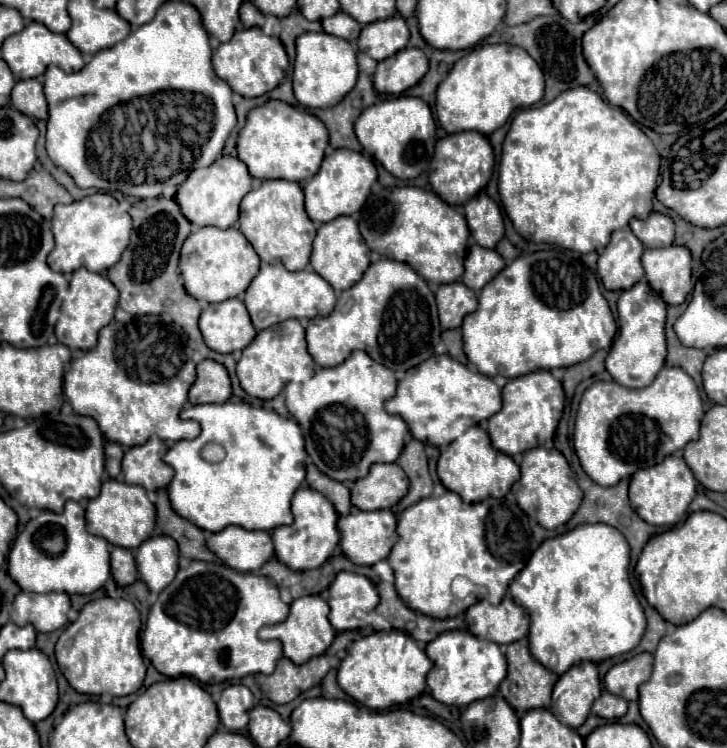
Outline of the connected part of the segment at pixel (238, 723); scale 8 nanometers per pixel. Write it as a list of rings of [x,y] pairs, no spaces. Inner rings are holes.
[[[243,684],[227,686],[221,694],[221,700],[217,702],[221,722],[225,724],[225,728],[229,728],[233,732],[241,732],[247,728],[249,712],[253,706],[255,706],[253,694]]]

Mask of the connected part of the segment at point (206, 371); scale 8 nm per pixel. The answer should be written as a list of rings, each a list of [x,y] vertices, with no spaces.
[[[203,360],[197,364],[197,380],[189,390],[191,404],[227,402],[231,398],[231,380],[223,364],[215,360]]]

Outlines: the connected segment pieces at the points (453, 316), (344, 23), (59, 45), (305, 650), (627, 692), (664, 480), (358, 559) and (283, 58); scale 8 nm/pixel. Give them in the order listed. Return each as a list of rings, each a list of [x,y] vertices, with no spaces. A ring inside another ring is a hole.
[[[463,282],[443,284],[437,290],[437,306],[439,306],[439,320],[443,328],[459,328],[463,316],[475,312],[477,296],[471,288]]]
[[[337,12],[331,18],[323,18],[321,24],[323,24],[323,30],[327,34],[345,38],[349,42],[355,42],[357,36],[359,36],[359,32],[361,32],[361,24],[357,20],[351,20],[351,16],[347,16],[345,12]]]
[[[29,22],[19,34],[13,34],[9,36],[5,42],[3,42],[3,48],[1,48],[1,56],[3,60],[9,64],[11,72],[15,74],[17,80],[25,80],[25,78],[37,78],[45,72],[45,68],[49,64],[55,64],[59,66],[61,70],[65,72],[79,72],[85,62],[81,58],[81,52],[67,40],[67,36],[63,34],[55,34],[55,32],[49,32],[43,24],[39,22]]]
[[[303,596],[303,598],[297,598],[291,604],[291,612],[289,612],[287,620],[283,620],[283,622],[279,622],[279,624],[275,624],[275,626],[269,628],[269,638],[281,640],[283,654],[291,662],[303,664],[309,658],[321,656],[333,644],[333,638],[335,638],[337,632],[335,632],[335,628],[331,628],[327,616],[329,616],[329,604],[321,596]]]
[[[649,652],[637,654],[625,662],[615,664],[605,674],[605,680],[603,680],[605,688],[611,694],[623,696],[625,700],[637,700],[639,684],[651,676],[651,664],[653,664],[653,654],[649,654]]]
[[[675,454],[667,456],[661,464],[655,464],[651,468],[641,468],[639,472],[635,472],[631,476],[631,484],[629,484],[631,508],[635,508],[635,512],[645,522],[655,524],[655,526],[677,524],[685,516],[687,506],[695,498],[695,492],[697,492],[695,476],[687,468],[685,460],[681,456],[675,456]],[[633,498],[635,498],[635,504],[633,504]]]
[[[373,510],[373,512],[355,512],[341,516],[337,522],[341,532],[343,554],[357,566],[373,566],[379,560],[387,558],[397,540],[397,520],[391,510]]]
[[[261,28],[235,32],[235,36],[229,42],[221,44],[217,52],[213,54],[215,74],[221,80],[225,80],[237,94],[247,96],[247,98],[263,96],[265,92],[273,90],[285,78],[287,66],[289,66],[289,58],[281,40],[273,36],[265,36]]]

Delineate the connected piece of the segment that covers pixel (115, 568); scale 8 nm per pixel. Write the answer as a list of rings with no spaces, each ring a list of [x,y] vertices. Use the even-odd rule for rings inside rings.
[[[127,548],[111,550],[111,574],[119,586],[129,586],[137,580],[137,568],[131,550]]]

